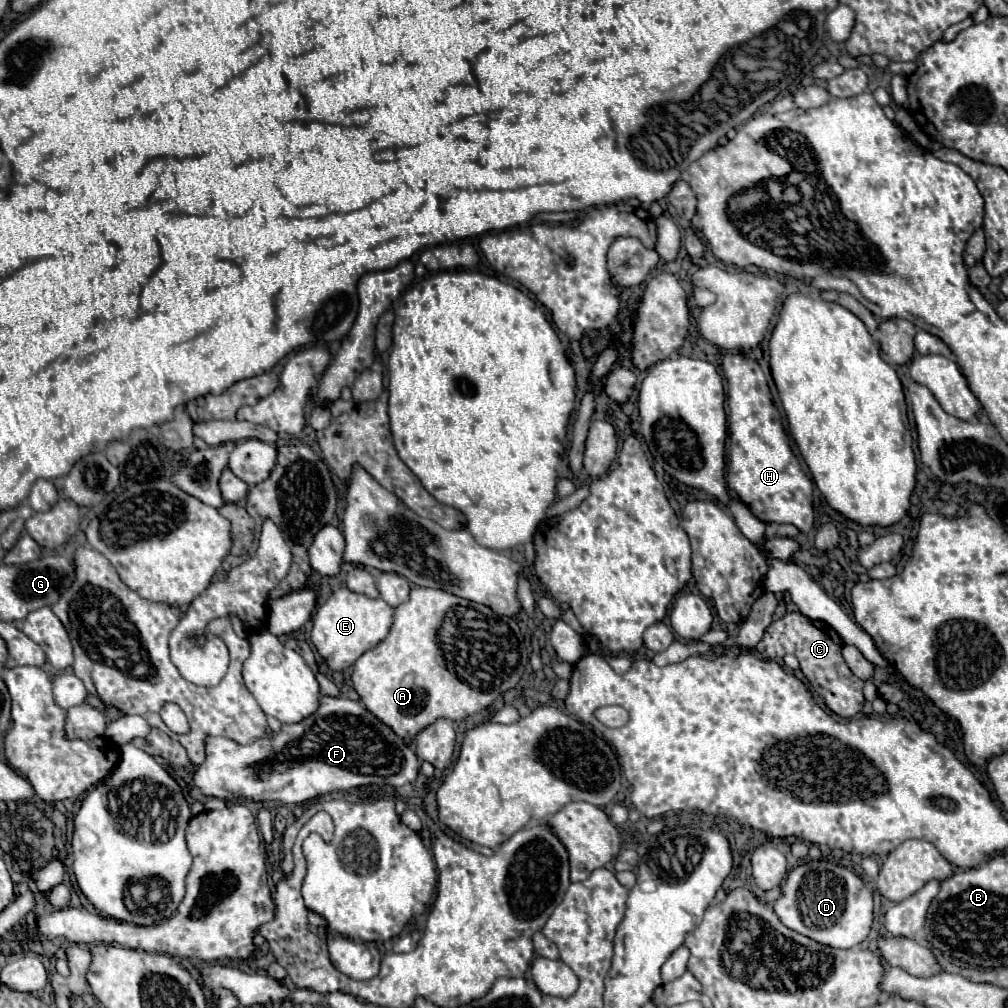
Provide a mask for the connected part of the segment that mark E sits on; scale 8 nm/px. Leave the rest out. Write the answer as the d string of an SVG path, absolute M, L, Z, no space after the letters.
M336 589L330 599L316 609L312 617L314 627L310 639L330 671L344 671L352 667L360 655L376 647L388 635L392 625L392 613L394 609L382 599L370 599L350 589Z

